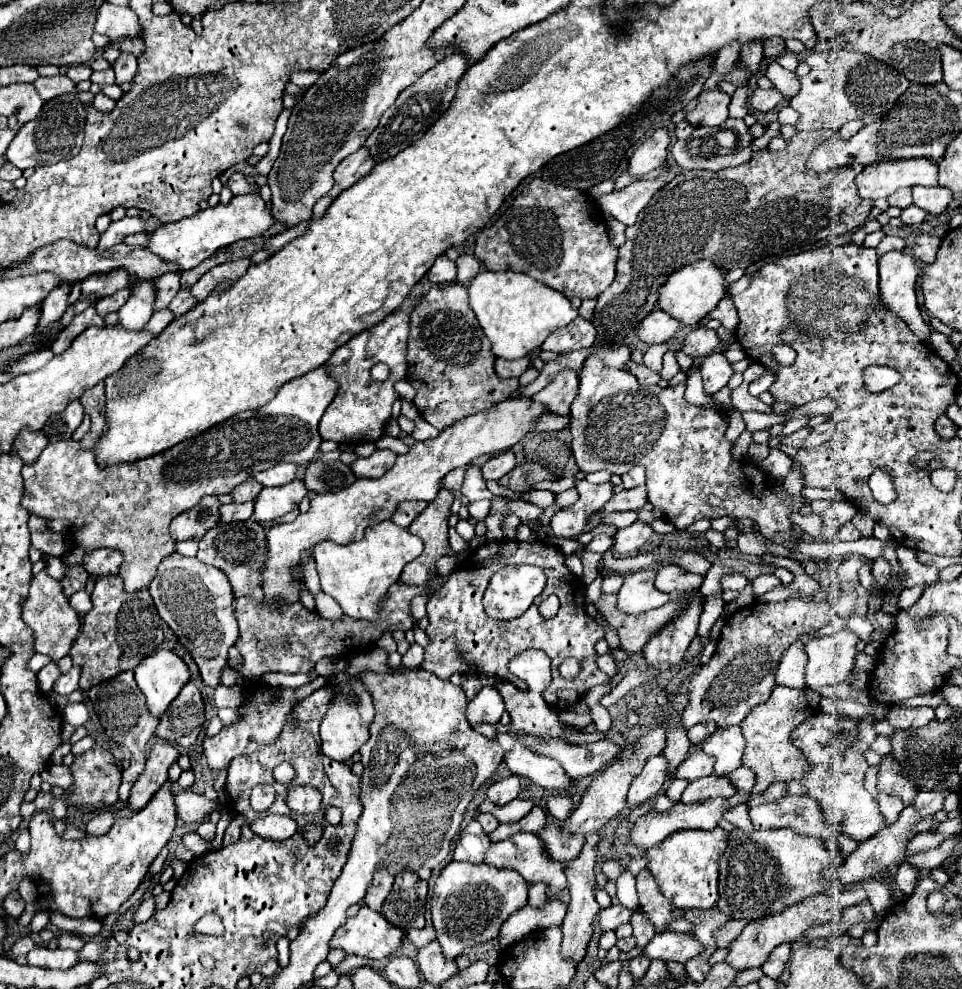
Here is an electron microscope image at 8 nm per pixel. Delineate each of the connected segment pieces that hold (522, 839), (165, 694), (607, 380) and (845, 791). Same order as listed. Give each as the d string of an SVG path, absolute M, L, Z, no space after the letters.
M517 832L507 840L491 844L483 862L495 868L517 870L527 882L545 882L555 894L565 888L565 874L561 866L549 860L535 834Z
M157 650L141 660L133 670L137 686L147 698L147 706L153 716L161 716L177 692L189 682L191 672L187 664L171 650Z
M599 344L599 352L593 352L581 372L579 372L579 390L577 390L577 396L571 404L571 416L573 416L573 422L571 422L571 434L573 434L573 454L575 454L575 460L577 460L577 466L583 470L583 472L595 472L595 470L607 470L611 474L625 474L629 472L633 466L637 464L643 464L647 468L647 490L649 490L649 504L651 506L659 506L663 508L665 512L665 518L677 528L677 530L685 530L689 524L701 520L701 518L723 518L723 516L729 516L729 518L749 518L753 520L757 526L759 526L759 532L765 536L765 538L775 538L777 544L785 546L787 540L799 540L799 536L795 536L793 532L793 522L791 522L791 514L799 512L801 506L803 506L803 496L791 496L791 494L785 494L785 496L777 496L773 490L771 490L771 480L765 476L763 470L757 468L757 464L753 464L753 470L751 468L745 468L743 462L735 460L733 454L731 454L731 442L727 440L725 432L727 432L727 422L723 418L723 412L713 408L713 406L693 406L689 404L685 398L683 398L683 392L685 392L685 384L687 382L681 382L679 386L673 386L673 388L659 388L659 386L651 386L651 388L643 388L635 376L627 370L623 370L623 364L631 358L631 350L629 346L611 346L611 344Z
M847 750L845 760L841 764L809 764L809 772L801 780L801 784L807 788L807 794L815 798L831 824L841 824L843 832L849 834L853 840L863 842L881 828L885 828L885 816L879 812L877 800L873 794L869 794L863 786L865 770L869 768L863 752L859 750Z

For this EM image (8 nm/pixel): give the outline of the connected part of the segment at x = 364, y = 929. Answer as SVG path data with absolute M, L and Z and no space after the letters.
M363 906L357 916L349 918L337 928L331 948L341 948L347 954L357 954L369 960L381 960L397 952L403 944L405 932L385 920L383 914L371 912Z

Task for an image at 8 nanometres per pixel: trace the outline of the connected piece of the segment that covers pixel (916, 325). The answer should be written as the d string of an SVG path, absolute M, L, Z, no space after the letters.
M887 252L879 258L879 300L881 300L881 306L887 312L891 312L893 316L901 318L911 328L911 332L917 334L925 342L925 340L929 340L931 328L925 324L925 320L919 312L919 306L917 306L917 298L915 298L915 282L917 282L919 272L921 272L919 264L907 252Z

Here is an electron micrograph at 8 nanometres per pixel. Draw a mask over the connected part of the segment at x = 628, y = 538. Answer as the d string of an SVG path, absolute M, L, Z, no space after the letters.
M637 520L637 522L631 524L629 528L623 528L623 530L617 532L613 552L615 552L615 554L629 554L629 552L633 552L633 550L639 550L651 536L653 536L651 524Z

